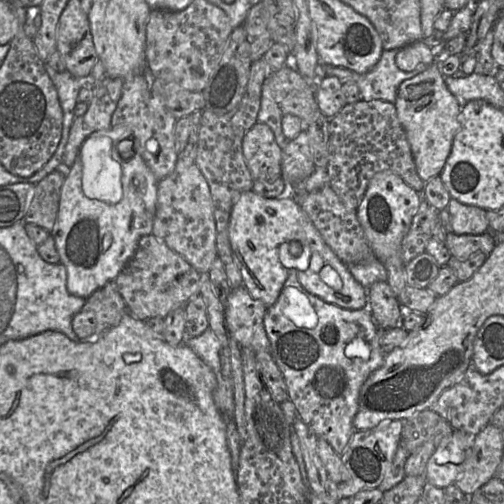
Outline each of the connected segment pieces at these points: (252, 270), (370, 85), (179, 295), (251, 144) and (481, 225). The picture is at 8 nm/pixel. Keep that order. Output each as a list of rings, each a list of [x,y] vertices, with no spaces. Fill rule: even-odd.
[[[252,190],[243,192],[231,211],[229,241],[234,262],[242,276],[243,287],[252,298],[260,300],[267,307],[275,304],[289,279],[289,285],[304,289],[328,303],[349,310],[369,309],[368,290],[357,286],[357,281],[348,266],[326,244],[317,228],[290,193],[282,197],[267,199]]]
[[[383,50],[377,64],[362,74],[347,68],[326,65],[319,59],[319,73],[336,76],[342,81],[346,79],[355,81],[360,90],[361,100],[384,100],[395,104],[399,85],[422,73],[429,66],[420,62],[413,71],[400,70],[395,63],[398,50]]]
[[[151,233],[140,238],[135,253],[114,283],[125,301],[127,311],[139,320],[147,320],[152,317],[164,318],[199,294],[200,273]]]
[[[257,122],[245,134],[242,152],[253,180],[281,177],[282,150],[266,124]]]
[[[451,198],[447,207],[453,232],[457,235],[480,235],[489,231],[487,211],[476,206],[466,205]]]

